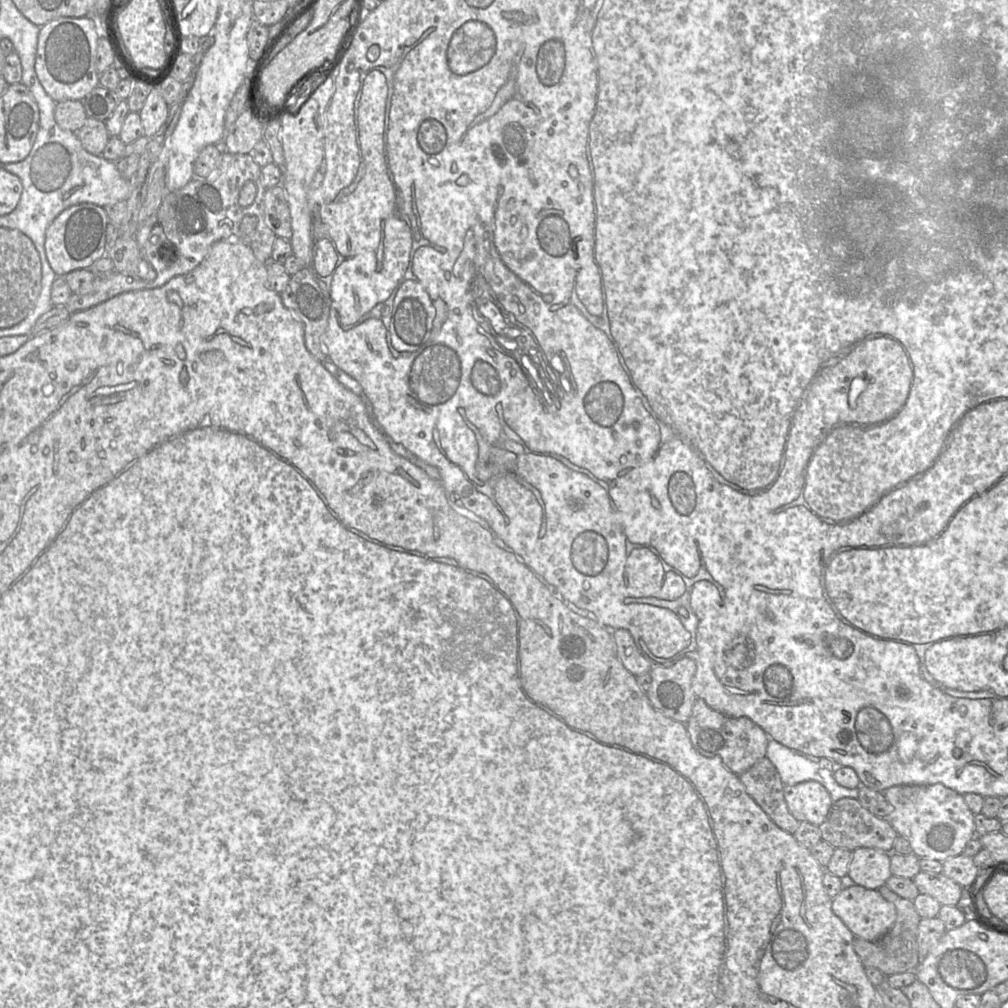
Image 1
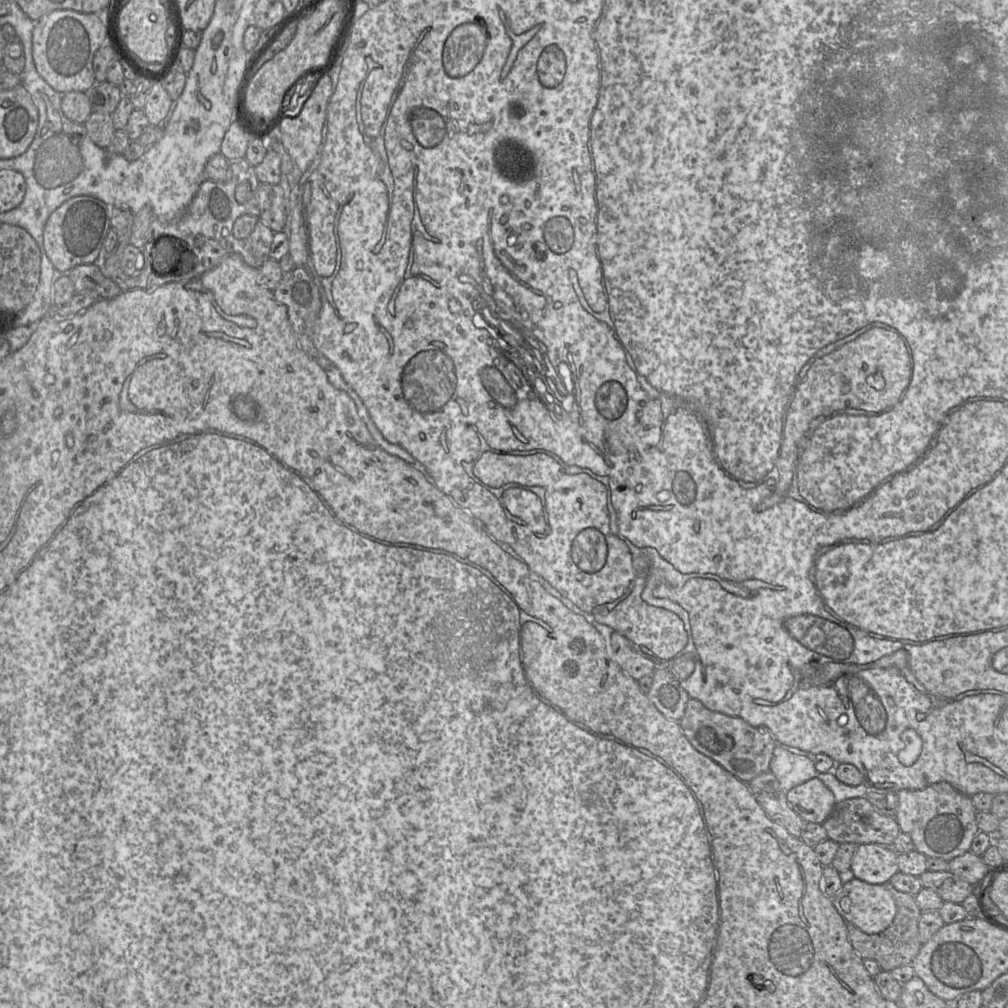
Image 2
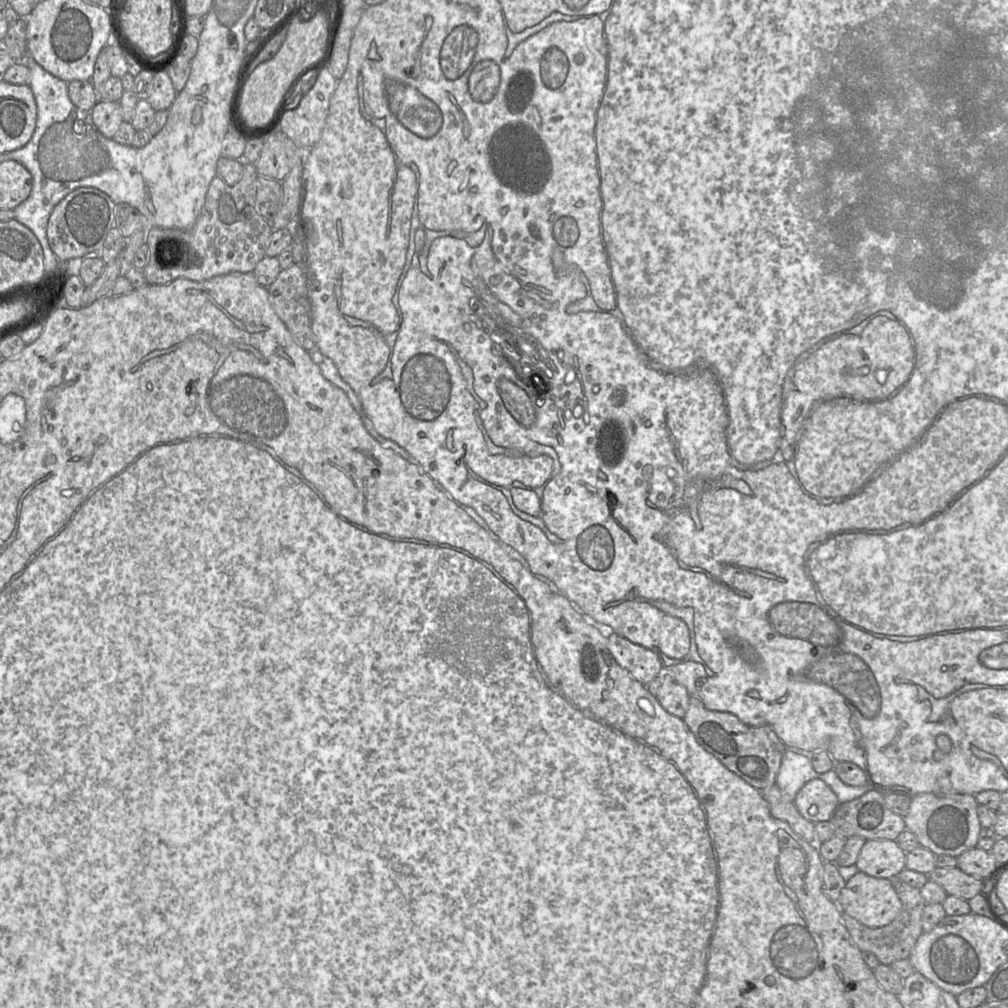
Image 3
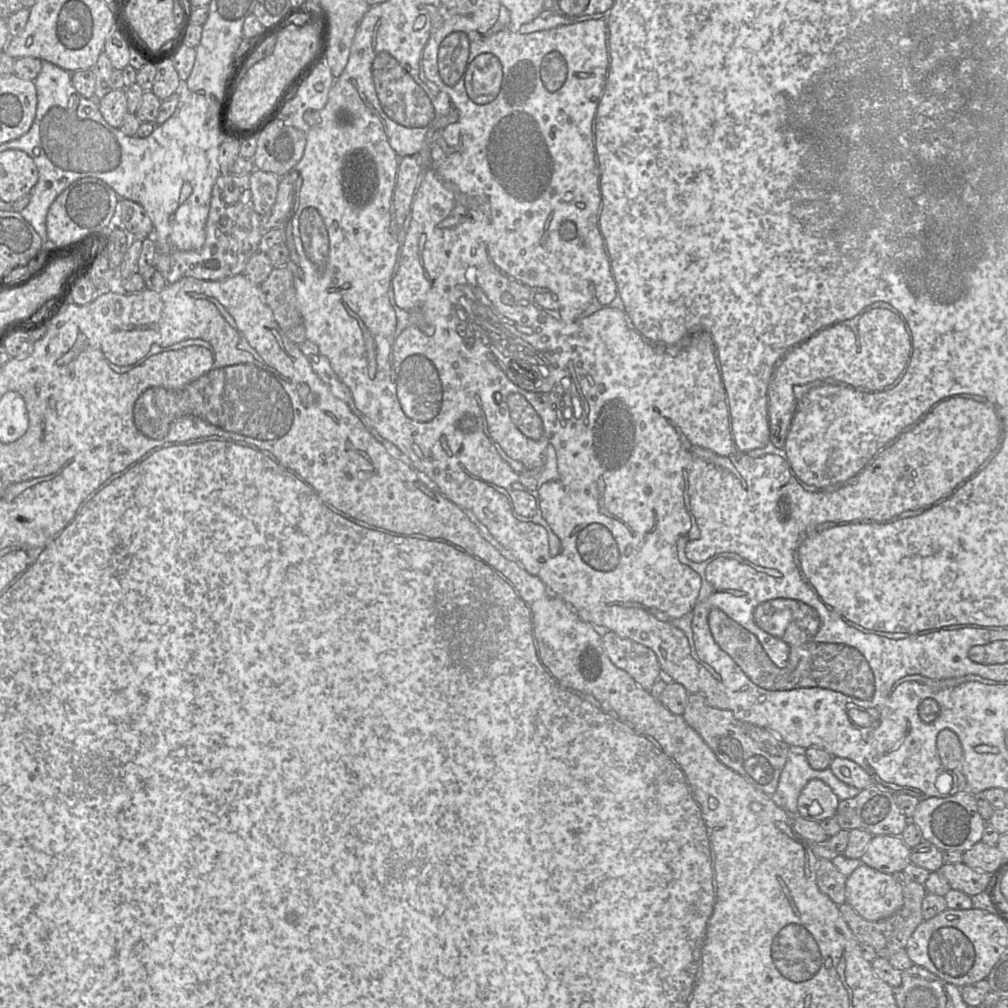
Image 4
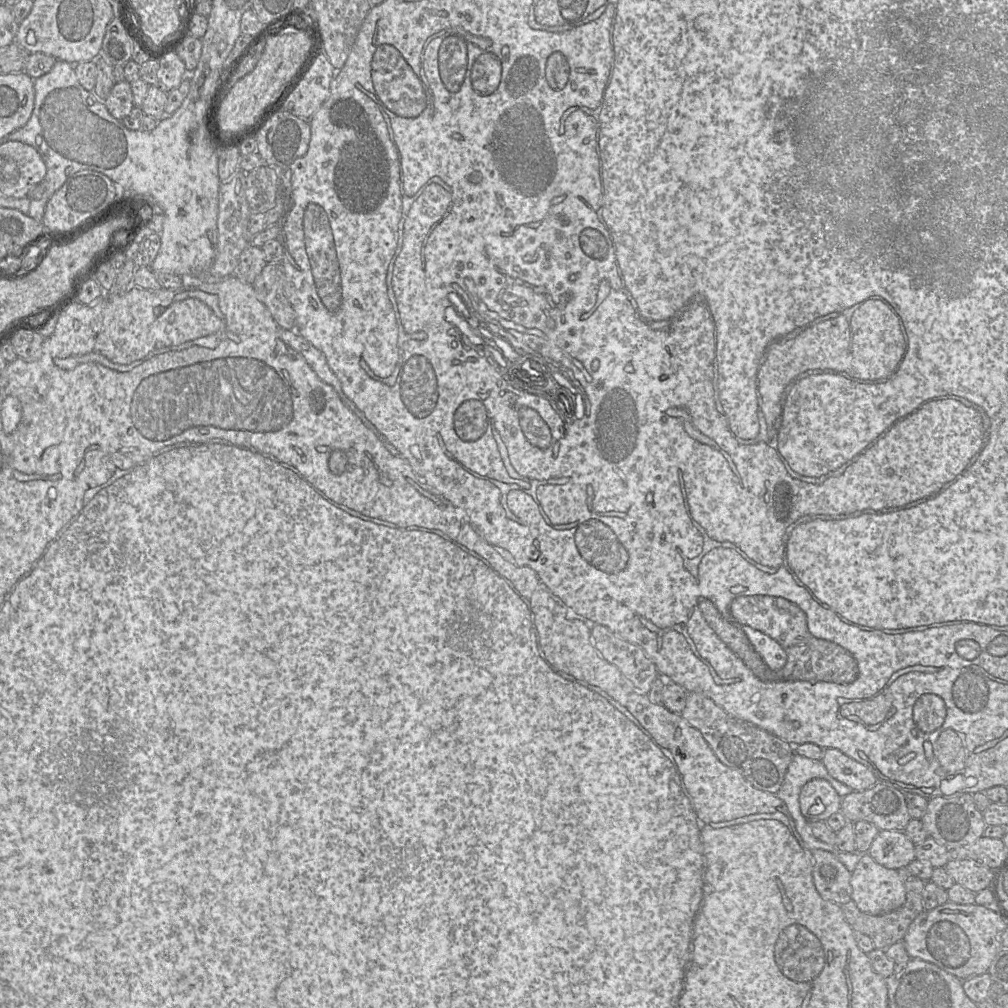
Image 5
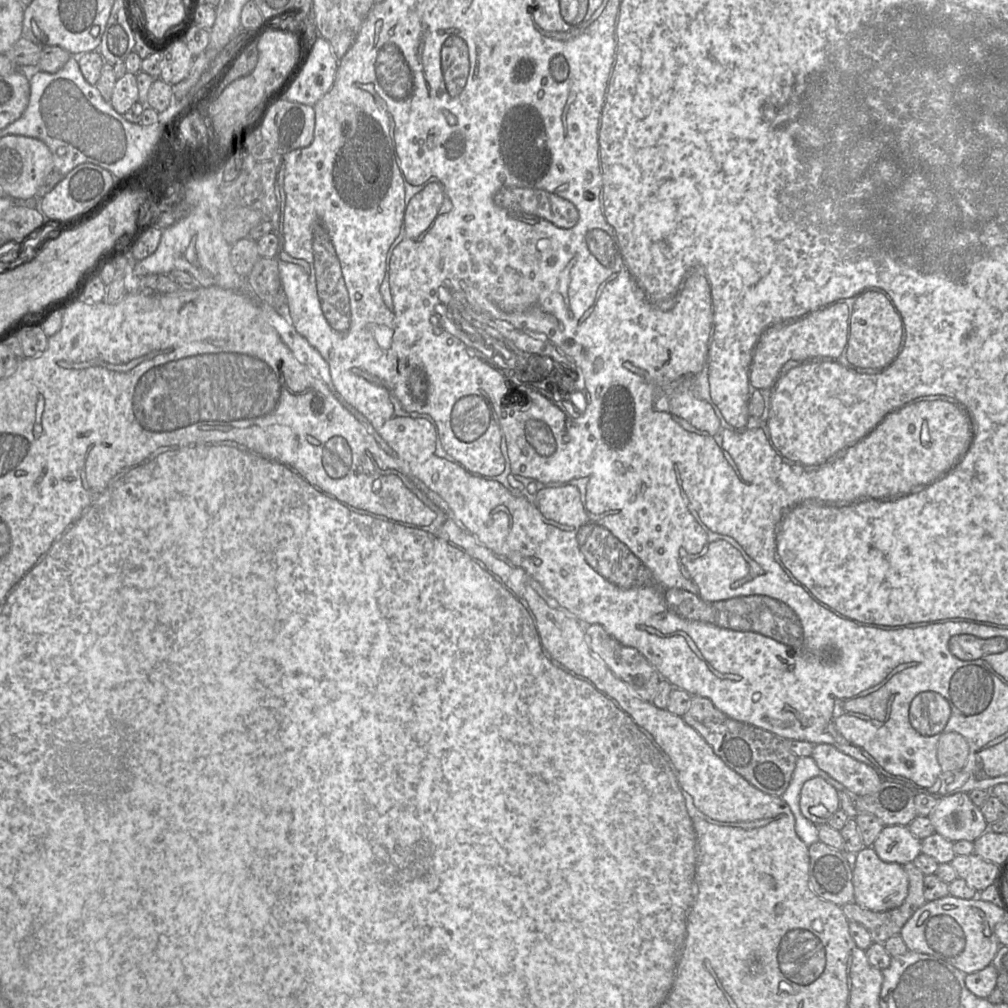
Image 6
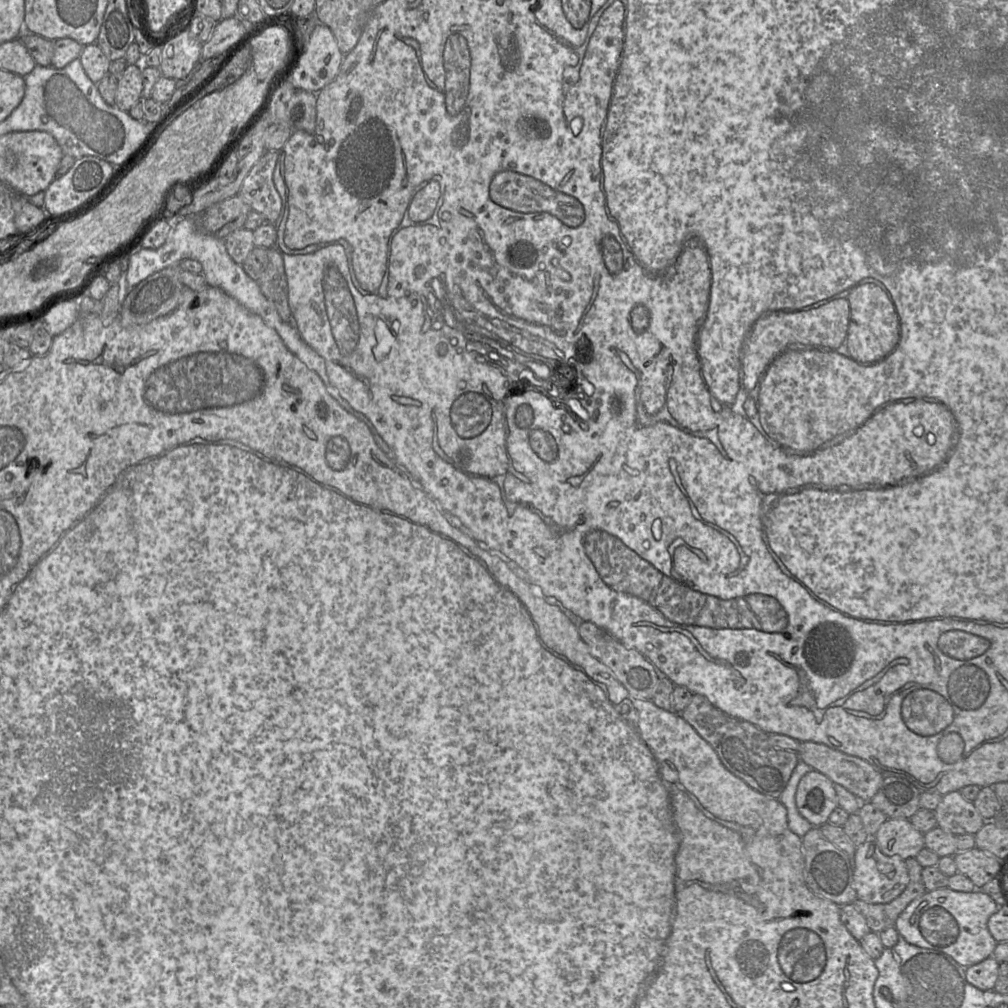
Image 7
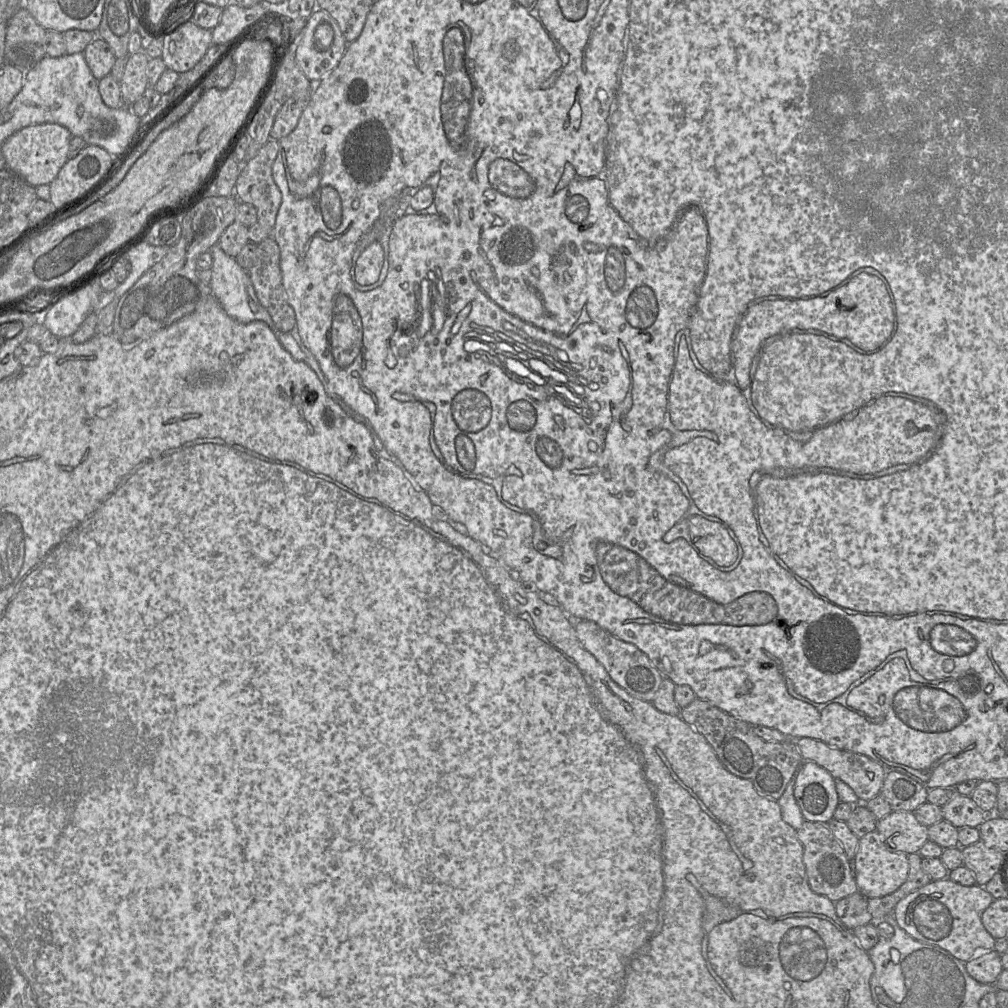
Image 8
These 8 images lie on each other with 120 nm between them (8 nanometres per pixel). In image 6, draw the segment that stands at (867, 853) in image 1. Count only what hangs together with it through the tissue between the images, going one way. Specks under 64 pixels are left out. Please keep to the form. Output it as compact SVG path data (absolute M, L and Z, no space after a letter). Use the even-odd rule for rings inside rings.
M885 826L873 844L878 857L886 863L905 865L921 854L921 840L907 826Z

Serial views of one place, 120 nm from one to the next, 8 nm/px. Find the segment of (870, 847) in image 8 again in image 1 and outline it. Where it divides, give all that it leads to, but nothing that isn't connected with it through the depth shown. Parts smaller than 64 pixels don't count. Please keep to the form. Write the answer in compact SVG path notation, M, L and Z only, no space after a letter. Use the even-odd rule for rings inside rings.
M860 885L843 888L832 900L832 910L855 937L875 941L892 928L896 908L878 889Z

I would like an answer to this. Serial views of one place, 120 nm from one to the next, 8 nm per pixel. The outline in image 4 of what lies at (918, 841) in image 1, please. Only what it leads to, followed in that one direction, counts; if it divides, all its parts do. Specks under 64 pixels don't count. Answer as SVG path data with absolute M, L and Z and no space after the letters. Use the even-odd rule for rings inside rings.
M956 794L948 798L930 797L920 799L911 818L923 834L923 839L933 843L942 851L965 852L974 844L982 841L987 825L978 811L976 795Z

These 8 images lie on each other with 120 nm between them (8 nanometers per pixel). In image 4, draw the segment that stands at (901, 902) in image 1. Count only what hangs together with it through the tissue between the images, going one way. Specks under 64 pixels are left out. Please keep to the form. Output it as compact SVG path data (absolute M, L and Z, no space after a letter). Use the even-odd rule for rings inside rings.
M904 871L893 874L896 881L902 887L904 903L902 907L888 918L879 921L869 921L861 917L848 903L839 905L839 910L859 943L871 945L879 957L889 959L891 955L901 949L906 949L909 938L924 920L922 914L922 902L928 893L924 884L911 880Z

